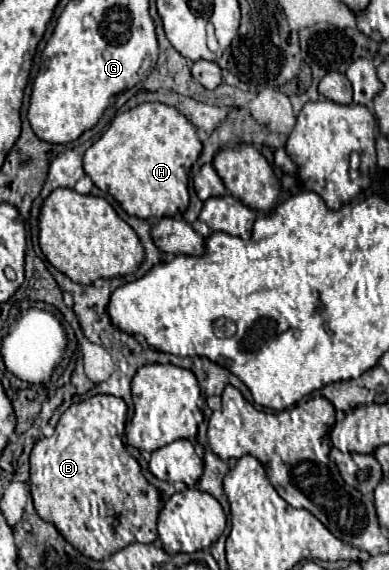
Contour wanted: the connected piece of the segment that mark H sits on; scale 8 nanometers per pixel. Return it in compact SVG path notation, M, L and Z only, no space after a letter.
M145 102L113 118L107 132L85 152L83 168L93 184L109 192L129 216L141 220L181 216L189 206L189 172L203 150L199 144L197 126L175 106Z

